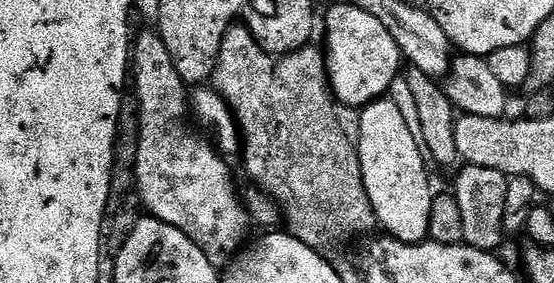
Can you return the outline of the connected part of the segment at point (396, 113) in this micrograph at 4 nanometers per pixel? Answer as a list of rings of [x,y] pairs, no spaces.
[[[390,99],[373,100],[360,112],[362,117],[358,120],[356,145],[363,185],[377,223],[382,228],[386,227],[385,231],[402,243],[421,244],[430,235],[436,192],[430,189],[430,176],[426,173],[427,157],[415,133],[414,136],[410,133],[410,124],[401,106]]]

